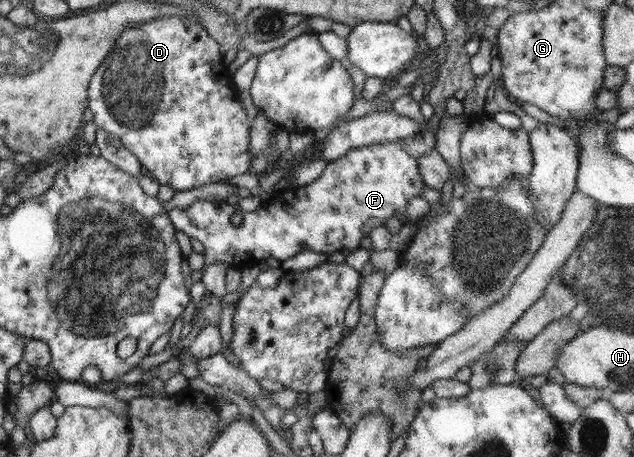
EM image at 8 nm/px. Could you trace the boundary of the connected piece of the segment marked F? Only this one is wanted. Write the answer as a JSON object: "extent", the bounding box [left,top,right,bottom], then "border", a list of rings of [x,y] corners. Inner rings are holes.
{"extent":[168,138,426,272],"border":[[[400,138],[399,140],[395,140],[393,142],[380,142],[379,144],[371,144],[371,146],[363,146],[348,150],[348,152],[344,156],[341,156],[341,158],[335,161],[329,161],[327,167],[325,167],[324,171],[321,173],[321,176],[316,178],[313,182],[311,182],[311,184],[302,187],[282,185],[273,191],[270,202],[260,204],[259,208],[256,208],[251,212],[240,210],[237,204],[231,205],[223,199],[212,201],[200,199],[199,201],[194,201],[186,210],[178,207],[171,209],[168,212],[168,217],[171,219],[171,222],[176,230],[180,230],[183,234],[186,234],[189,237],[196,238],[199,242],[201,242],[201,244],[203,244],[204,253],[202,255],[204,256],[204,267],[201,269],[202,272],[206,266],[213,263],[226,263],[229,266],[231,264],[241,264],[241,262],[245,262],[245,264],[248,265],[257,263],[261,259],[269,257],[276,258],[278,261],[282,262],[287,260],[287,258],[295,256],[295,254],[297,254],[300,250],[304,251],[307,249],[311,249],[313,252],[317,253],[331,254],[337,251],[345,251],[348,253],[360,247],[359,243],[361,242],[361,238],[370,236],[372,228],[384,226],[388,218],[395,216],[395,212],[405,212],[405,205],[407,204],[407,201],[414,196],[418,196],[419,192],[421,192],[421,188],[426,185],[423,182],[422,174],[419,172],[419,158],[415,159],[406,152],[408,144],[405,144],[405,142],[406,139]],[[235,213],[240,213],[243,216],[242,223],[239,226],[236,226],[233,222],[231,222],[231,216]]]}

